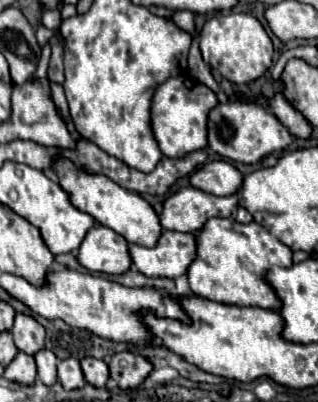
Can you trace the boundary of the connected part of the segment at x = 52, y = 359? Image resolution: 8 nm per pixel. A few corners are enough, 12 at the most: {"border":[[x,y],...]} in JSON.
{"border":[[41,350],[37,378],[51,386],[57,382],[57,356]]}

